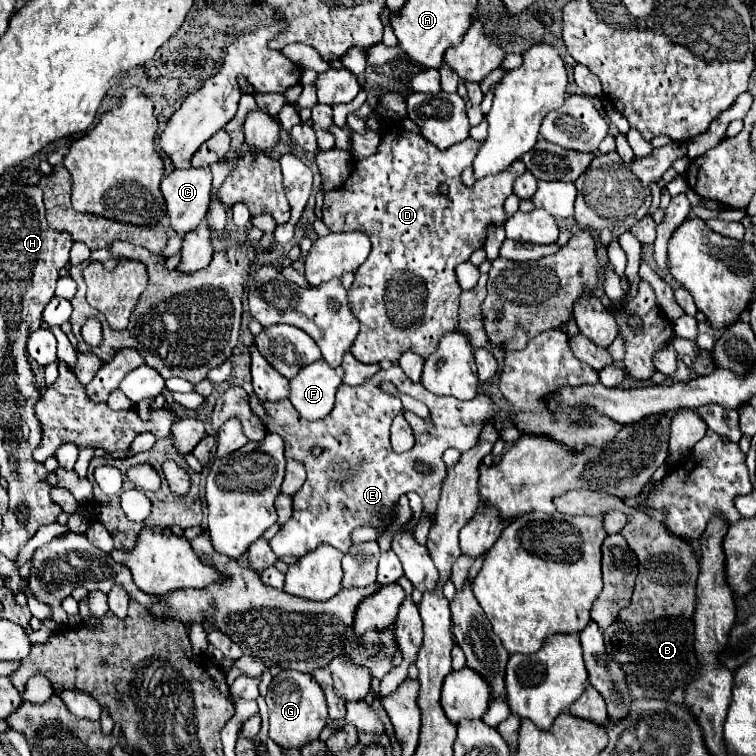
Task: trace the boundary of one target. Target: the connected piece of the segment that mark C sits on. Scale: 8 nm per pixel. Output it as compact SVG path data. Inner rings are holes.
M184 168L164 176L160 190L166 200L166 216L176 234L196 228L208 210L212 174L208 168Z

